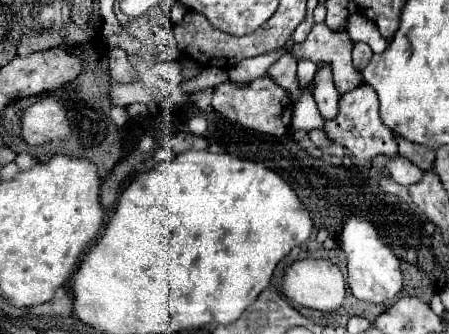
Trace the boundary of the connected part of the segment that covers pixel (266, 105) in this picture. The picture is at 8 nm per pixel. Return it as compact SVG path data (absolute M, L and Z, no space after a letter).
M259 78L253 80L247 86L237 86L233 82L223 82L213 90L213 108L221 112L227 120L237 122L245 128L257 130L261 134L271 134L271 136L283 136L287 128L291 126L291 114L293 114L293 102L289 92L281 88L273 78Z

